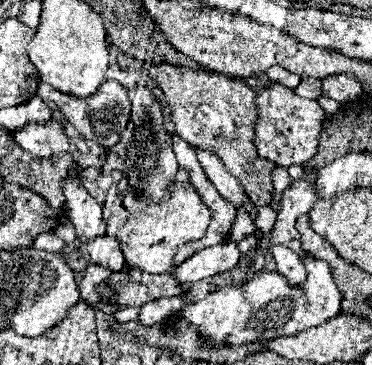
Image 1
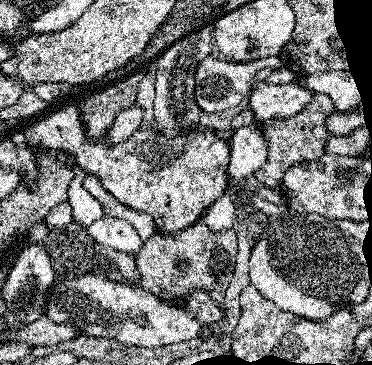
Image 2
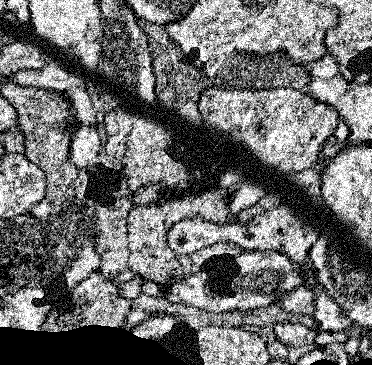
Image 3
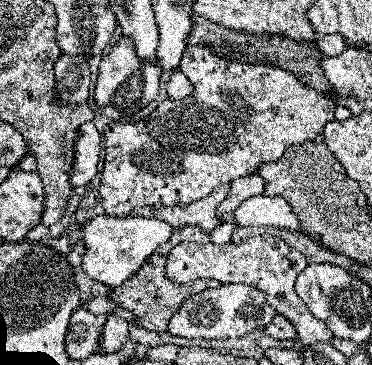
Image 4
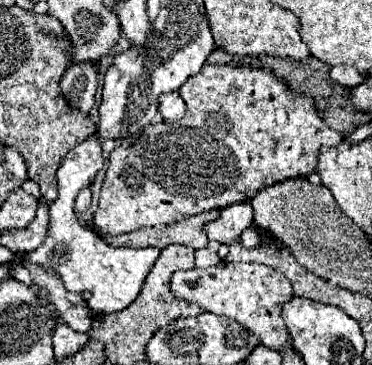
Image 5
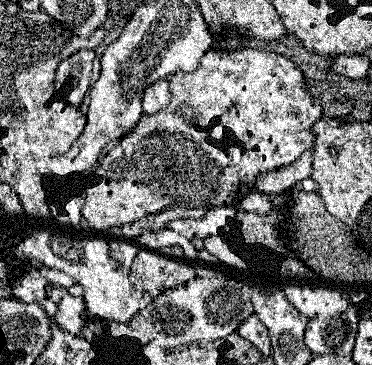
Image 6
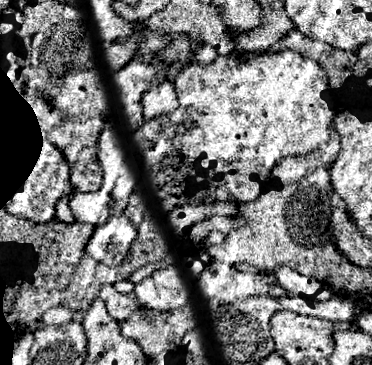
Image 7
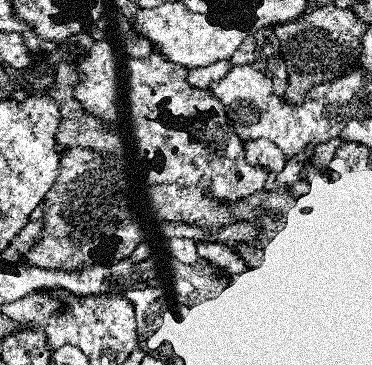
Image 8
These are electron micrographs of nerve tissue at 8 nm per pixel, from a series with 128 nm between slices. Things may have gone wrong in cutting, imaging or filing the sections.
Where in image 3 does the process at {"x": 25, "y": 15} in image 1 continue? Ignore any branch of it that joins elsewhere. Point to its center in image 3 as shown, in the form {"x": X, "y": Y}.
{"x": 17, "y": 1}

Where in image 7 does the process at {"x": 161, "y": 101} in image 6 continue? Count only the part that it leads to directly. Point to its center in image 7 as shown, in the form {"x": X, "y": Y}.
{"x": 162, "y": 99}

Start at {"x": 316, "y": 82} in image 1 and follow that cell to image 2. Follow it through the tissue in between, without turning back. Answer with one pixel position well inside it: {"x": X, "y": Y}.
{"x": 27, "y": 107}

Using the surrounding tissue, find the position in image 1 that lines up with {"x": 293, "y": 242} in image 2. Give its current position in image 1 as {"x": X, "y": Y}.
{"x": 36, "y": 268}

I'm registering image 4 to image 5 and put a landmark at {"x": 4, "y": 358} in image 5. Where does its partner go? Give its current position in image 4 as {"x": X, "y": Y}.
{"x": 16, "y": 338}

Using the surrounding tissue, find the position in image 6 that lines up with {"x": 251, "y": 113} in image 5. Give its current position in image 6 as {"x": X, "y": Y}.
{"x": 242, "y": 112}

